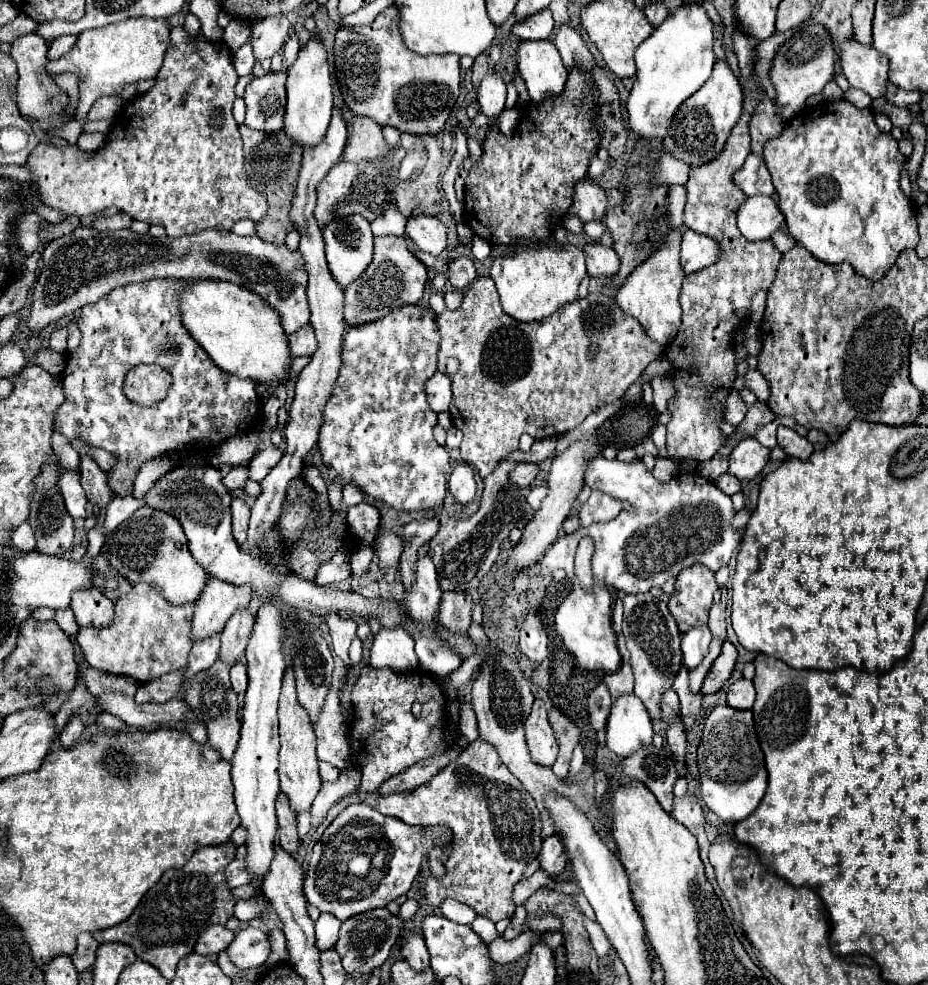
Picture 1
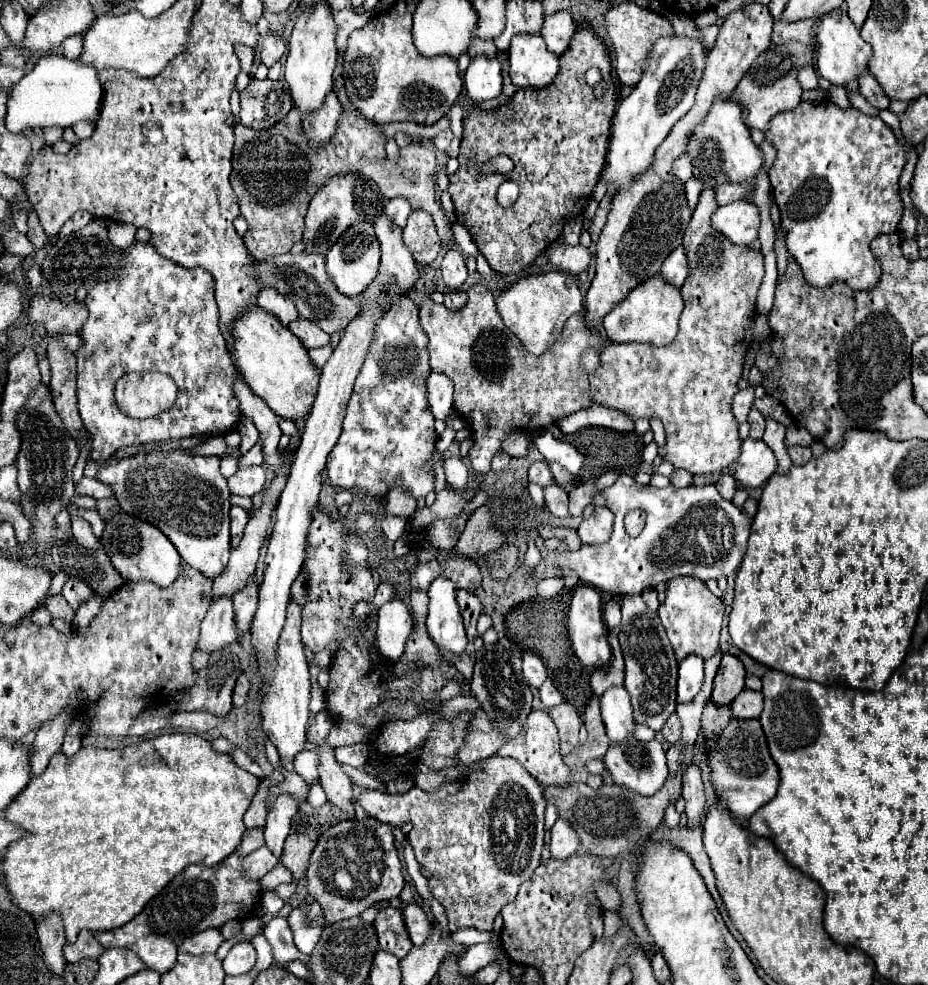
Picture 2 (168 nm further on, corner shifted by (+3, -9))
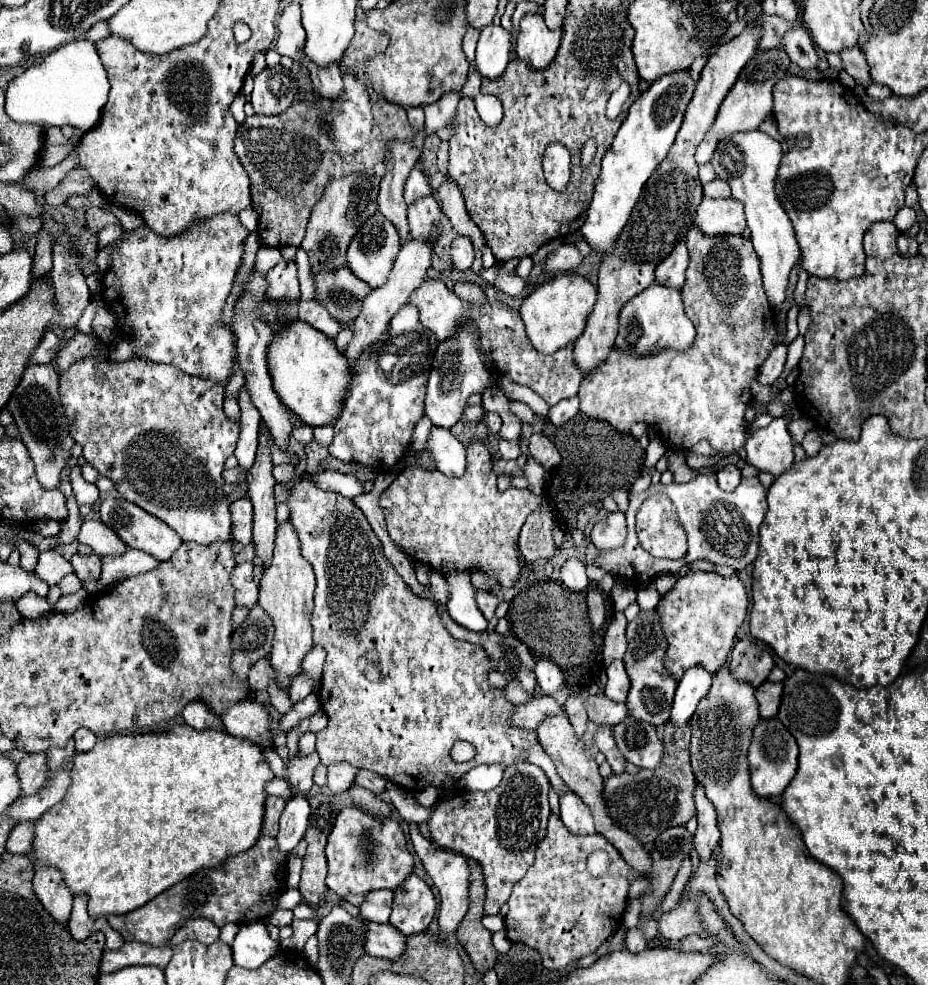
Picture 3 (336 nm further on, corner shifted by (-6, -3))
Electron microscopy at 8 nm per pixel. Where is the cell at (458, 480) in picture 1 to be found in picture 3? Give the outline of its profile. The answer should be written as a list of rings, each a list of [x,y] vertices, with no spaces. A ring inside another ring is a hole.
[[[433,426],[423,450],[435,460],[435,466],[445,476],[461,476],[465,472],[465,446],[451,434],[451,430]]]

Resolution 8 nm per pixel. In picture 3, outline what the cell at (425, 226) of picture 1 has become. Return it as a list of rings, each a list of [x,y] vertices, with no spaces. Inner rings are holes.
[[[423,196],[407,208],[411,238],[437,240],[441,232],[441,210],[433,196]]]

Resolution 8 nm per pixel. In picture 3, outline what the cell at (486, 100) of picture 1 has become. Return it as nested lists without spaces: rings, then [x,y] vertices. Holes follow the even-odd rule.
[[[483,26],[477,42],[475,66],[483,78],[499,78],[511,58],[511,34],[503,26]]]

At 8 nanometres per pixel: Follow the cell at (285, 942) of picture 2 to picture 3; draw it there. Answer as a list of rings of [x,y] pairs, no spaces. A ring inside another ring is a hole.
[[[275,910],[275,912],[269,916],[269,924],[277,926],[277,928],[291,924],[291,920],[293,920],[293,912],[291,912],[291,910]]]

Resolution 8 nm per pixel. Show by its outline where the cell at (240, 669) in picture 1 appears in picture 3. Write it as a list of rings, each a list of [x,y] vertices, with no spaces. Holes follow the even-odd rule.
[[[261,658],[259,662],[255,662],[249,670],[247,680],[249,680],[253,690],[267,690],[269,682],[275,680],[275,670],[271,670],[269,658]]]

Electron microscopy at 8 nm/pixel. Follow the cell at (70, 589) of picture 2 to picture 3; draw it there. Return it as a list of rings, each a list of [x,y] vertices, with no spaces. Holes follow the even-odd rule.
[[[73,554],[71,564],[75,568],[75,574],[81,580],[85,580],[85,578],[99,578],[101,576],[101,556],[97,556],[97,554],[89,554],[89,556]]]

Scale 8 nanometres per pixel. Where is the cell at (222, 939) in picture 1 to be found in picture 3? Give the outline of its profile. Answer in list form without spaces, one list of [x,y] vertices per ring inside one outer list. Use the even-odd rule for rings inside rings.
[[[191,918],[171,938],[173,944],[185,942],[185,940],[197,940],[203,944],[213,944],[219,940],[219,926],[215,926],[207,918]]]

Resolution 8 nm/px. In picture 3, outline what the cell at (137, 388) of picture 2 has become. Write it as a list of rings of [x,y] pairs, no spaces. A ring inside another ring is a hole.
[[[87,356],[87,358],[79,358],[77,362],[71,364],[71,368],[63,370],[61,372],[61,378],[59,378],[59,394],[61,394],[61,404],[63,404],[63,410],[65,410],[65,418],[71,420],[69,422],[69,432],[71,436],[75,438],[75,442],[79,442],[83,446],[83,456],[87,458],[87,462],[101,474],[101,476],[107,476],[115,482],[115,488],[117,492],[141,506],[143,510],[147,510],[149,514],[153,514],[155,518],[163,520],[169,528],[173,528],[181,540],[189,540],[189,542],[197,542],[197,544],[211,544],[215,540],[221,540],[221,542],[227,542],[231,538],[231,514],[229,514],[229,504],[225,500],[225,490],[223,490],[223,478],[221,478],[221,472],[223,472],[223,464],[225,460],[233,454],[235,450],[235,442],[239,438],[239,420],[233,420],[229,418],[225,412],[223,412],[223,396],[225,396],[225,384],[217,384],[217,382],[211,382],[211,380],[203,380],[203,378],[197,378],[197,376],[189,376],[185,372],[181,372],[179,368],[175,366],[169,366],[169,364],[157,364],[157,362],[151,362],[151,360],[145,360],[145,358],[139,358],[139,356],[133,356],[129,360],[123,360],[123,362],[111,362],[111,360],[101,360],[99,356]]]

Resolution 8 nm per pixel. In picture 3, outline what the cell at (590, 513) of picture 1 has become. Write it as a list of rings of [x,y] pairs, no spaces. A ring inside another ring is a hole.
[[[613,512],[607,518],[599,520],[591,530],[591,542],[597,546],[597,550],[615,550],[623,546],[627,538],[627,526],[625,526],[625,514]]]

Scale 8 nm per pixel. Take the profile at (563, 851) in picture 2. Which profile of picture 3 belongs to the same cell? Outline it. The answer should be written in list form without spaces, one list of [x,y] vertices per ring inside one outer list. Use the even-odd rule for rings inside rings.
[[[565,788],[565,794],[559,796],[559,808],[561,808],[561,820],[571,834],[579,836],[595,834],[591,810],[575,792],[571,792],[571,788]]]

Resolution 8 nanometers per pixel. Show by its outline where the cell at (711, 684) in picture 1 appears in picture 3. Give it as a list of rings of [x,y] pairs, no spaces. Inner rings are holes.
[[[737,640],[735,648],[731,652],[729,668],[737,680],[745,680],[757,688],[767,680],[767,676],[773,668],[773,658],[769,652],[761,650],[755,642]]]

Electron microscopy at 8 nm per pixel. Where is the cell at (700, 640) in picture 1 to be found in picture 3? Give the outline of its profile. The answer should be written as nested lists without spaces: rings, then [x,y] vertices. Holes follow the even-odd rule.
[[[699,666],[689,668],[685,672],[685,676],[681,678],[681,682],[677,684],[673,704],[671,704],[669,722],[675,726],[687,724],[689,718],[693,716],[699,700],[707,694],[709,688],[711,688],[711,674]]]

